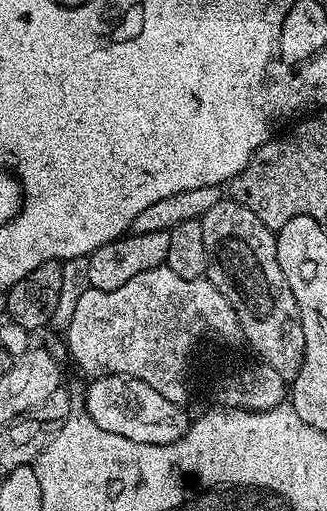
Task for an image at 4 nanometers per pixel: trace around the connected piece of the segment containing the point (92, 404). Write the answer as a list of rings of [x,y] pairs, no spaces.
[[[106,374],[103,378],[94,378],[86,390],[86,406],[84,412],[107,434],[124,436],[128,440],[136,440],[140,444],[178,443],[180,436],[190,431],[191,415],[182,411],[177,402],[167,400],[156,392],[156,388],[148,388],[144,380],[136,380],[123,374]]]

